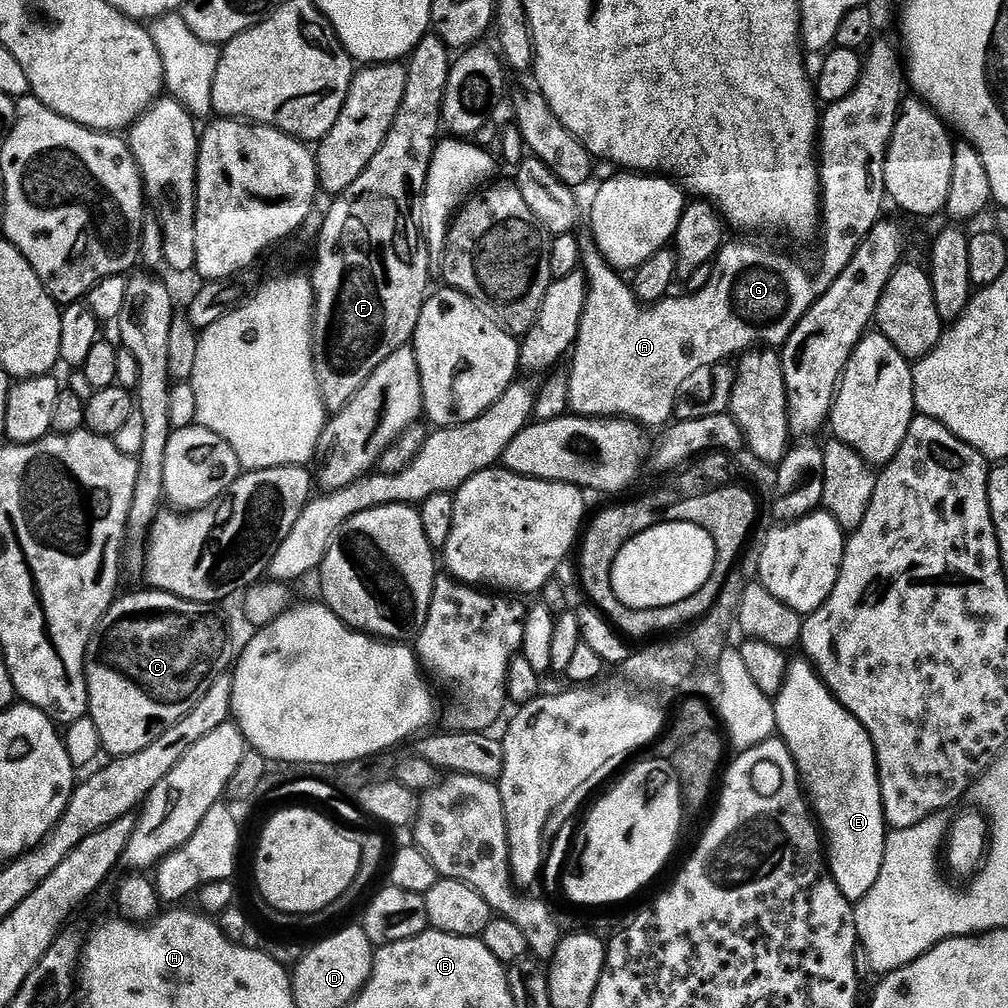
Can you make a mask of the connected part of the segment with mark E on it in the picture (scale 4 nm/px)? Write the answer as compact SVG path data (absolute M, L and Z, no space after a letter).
M793 659L789 663L784 685L774 697L776 732L796 760L800 783L826 841L828 870L838 890L842 890L846 899L855 902L870 894L874 882L878 882L878 874L884 861L886 821L880 793L880 775L876 769L876 747L872 744L870 734L839 704L831 690L826 687L820 673L807 659L799 659Z

